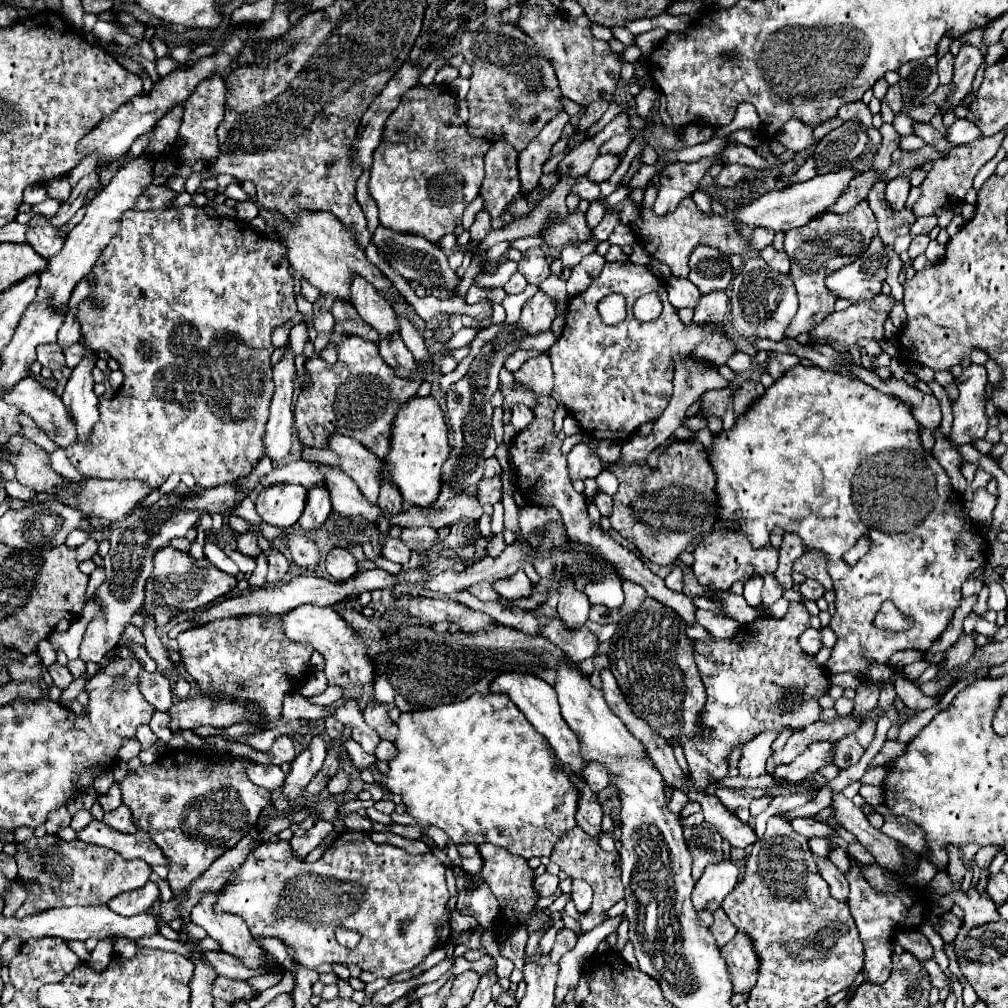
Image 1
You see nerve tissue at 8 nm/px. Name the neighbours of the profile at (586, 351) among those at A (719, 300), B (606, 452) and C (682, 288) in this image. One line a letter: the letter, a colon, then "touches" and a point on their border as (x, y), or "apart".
A: touches (709, 324)
B: touches (611, 440)
C: touches (667, 296)

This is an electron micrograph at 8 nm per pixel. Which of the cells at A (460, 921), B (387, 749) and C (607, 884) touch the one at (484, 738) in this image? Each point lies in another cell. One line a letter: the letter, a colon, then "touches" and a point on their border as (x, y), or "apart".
A: apart
B: touches (397, 753)
C: touches (560, 837)

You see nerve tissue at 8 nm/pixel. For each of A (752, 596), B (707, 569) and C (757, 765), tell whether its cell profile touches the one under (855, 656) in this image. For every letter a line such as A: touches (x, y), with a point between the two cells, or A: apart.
A: apart
B: touches (750, 542)
C: apart

